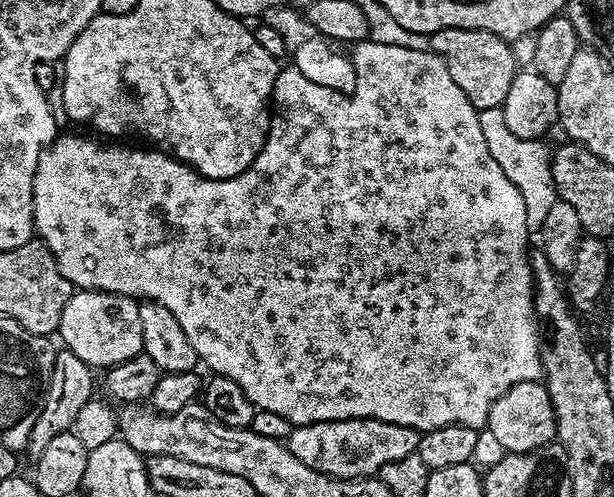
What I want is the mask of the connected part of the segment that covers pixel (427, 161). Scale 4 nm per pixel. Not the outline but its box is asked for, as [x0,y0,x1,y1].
[32,40,542,432]

